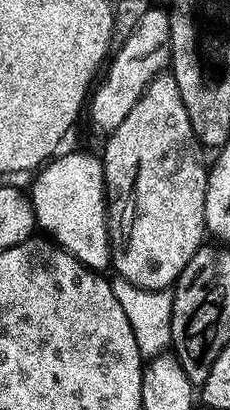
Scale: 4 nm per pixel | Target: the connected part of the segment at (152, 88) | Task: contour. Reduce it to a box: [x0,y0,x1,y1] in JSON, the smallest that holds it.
[103,71,209,290]

